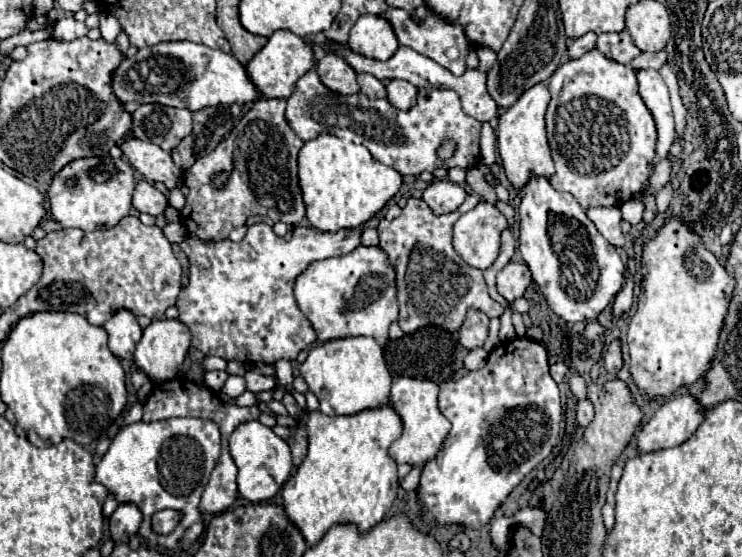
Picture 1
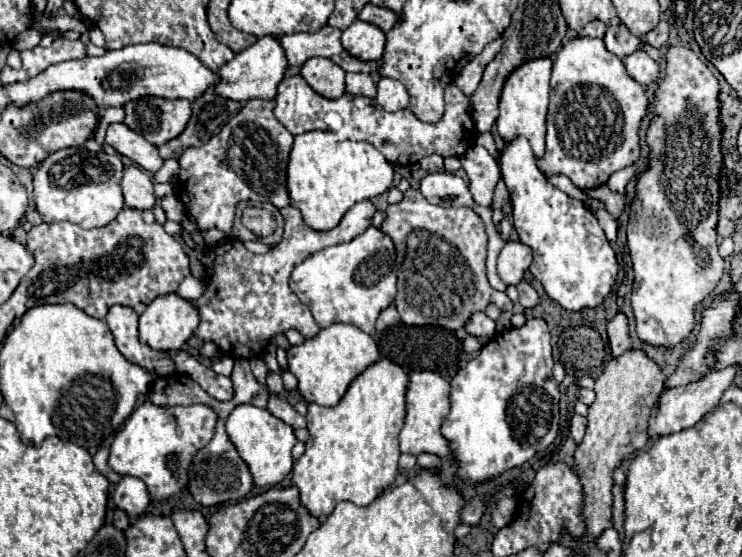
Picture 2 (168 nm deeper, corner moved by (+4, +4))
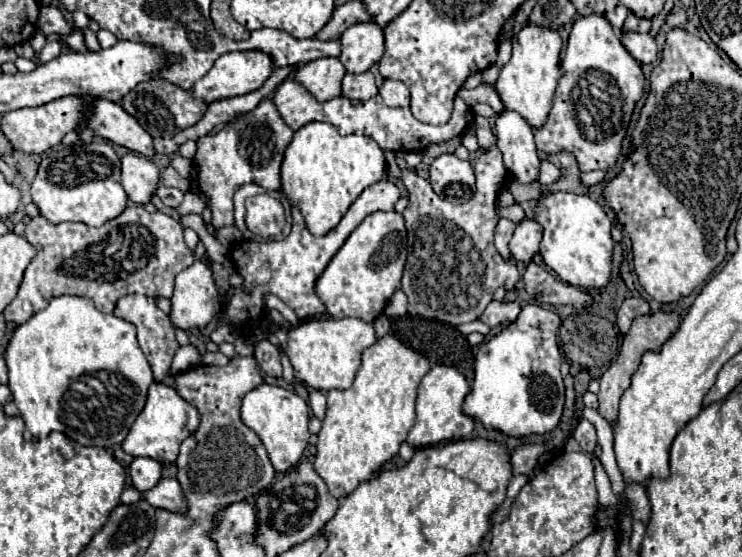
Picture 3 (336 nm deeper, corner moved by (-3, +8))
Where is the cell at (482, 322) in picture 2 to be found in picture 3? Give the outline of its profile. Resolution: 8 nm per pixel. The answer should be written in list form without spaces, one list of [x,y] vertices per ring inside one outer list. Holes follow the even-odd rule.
[[[491,302],[487,308],[485,308],[485,312],[479,316],[479,320],[481,322],[485,322],[487,326],[499,326],[501,322],[505,322],[505,320],[517,320],[521,312],[521,305],[519,302],[511,302],[511,304],[505,304],[505,302]]]

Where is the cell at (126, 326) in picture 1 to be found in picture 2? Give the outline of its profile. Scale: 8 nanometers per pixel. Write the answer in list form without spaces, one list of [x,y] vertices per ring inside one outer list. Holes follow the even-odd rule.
[[[112,306],[106,314],[106,322],[114,334],[118,350],[148,370],[156,370],[160,376],[174,372],[174,360],[166,352],[166,356],[156,356],[156,352],[142,344],[138,338],[138,314],[130,306]]]

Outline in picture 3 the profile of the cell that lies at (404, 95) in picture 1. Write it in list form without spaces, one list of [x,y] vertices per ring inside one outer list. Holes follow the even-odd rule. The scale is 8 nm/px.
[[[385,80],[383,86],[379,88],[379,96],[385,100],[387,106],[397,108],[397,106],[409,106],[409,92],[407,86],[399,80]]]

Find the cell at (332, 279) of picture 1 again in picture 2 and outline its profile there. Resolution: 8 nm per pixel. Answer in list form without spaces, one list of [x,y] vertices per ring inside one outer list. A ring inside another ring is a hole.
[[[370,226],[364,234],[312,254],[298,264],[290,278],[294,294],[308,304],[320,328],[334,322],[358,326],[366,334],[374,334],[378,314],[394,302],[396,296],[396,250],[394,242],[380,228]]]

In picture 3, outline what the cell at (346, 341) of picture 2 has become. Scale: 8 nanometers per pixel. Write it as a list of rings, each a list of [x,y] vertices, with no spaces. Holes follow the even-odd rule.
[[[359,318],[341,320],[309,320],[291,328],[287,334],[287,356],[293,364],[295,378],[313,390],[347,390],[353,384],[355,372],[361,364],[363,348],[375,344],[377,336],[373,324]]]

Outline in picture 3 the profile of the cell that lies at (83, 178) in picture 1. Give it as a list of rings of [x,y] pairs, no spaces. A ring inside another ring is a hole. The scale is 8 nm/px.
[[[105,140],[91,144],[59,146],[47,152],[39,164],[39,172],[31,184],[31,196],[41,216],[53,224],[83,222],[89,226],[103,226],[107,220],[119,216],[127,206],[127,194],[119,184],[121,156]]]

